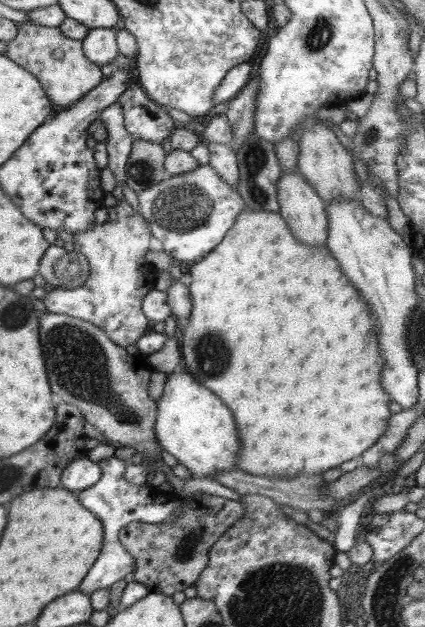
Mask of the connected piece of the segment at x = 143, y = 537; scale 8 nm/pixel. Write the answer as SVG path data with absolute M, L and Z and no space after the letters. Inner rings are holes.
M196 493L181 500L182 512L170 522L148 524L134 521L120 529L121 545L134 557L134 581L144 584L149 592L172 596L193 586L208 565L212 545L229 530L228 526L236 524L246 514L240 501L220 496Z

